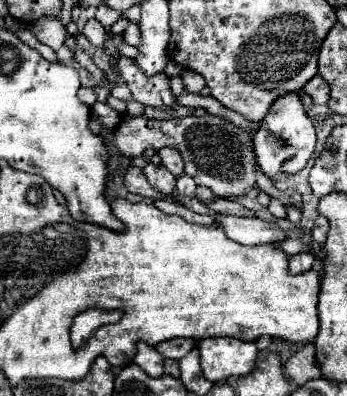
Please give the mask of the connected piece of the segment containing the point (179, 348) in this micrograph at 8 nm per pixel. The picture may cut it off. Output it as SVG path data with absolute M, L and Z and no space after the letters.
M173 338L173 340L167 340L167 342L157 344L155 350L157 350L163 358L181 360L193 346L195 346L195 340L193 340L193 338Z

